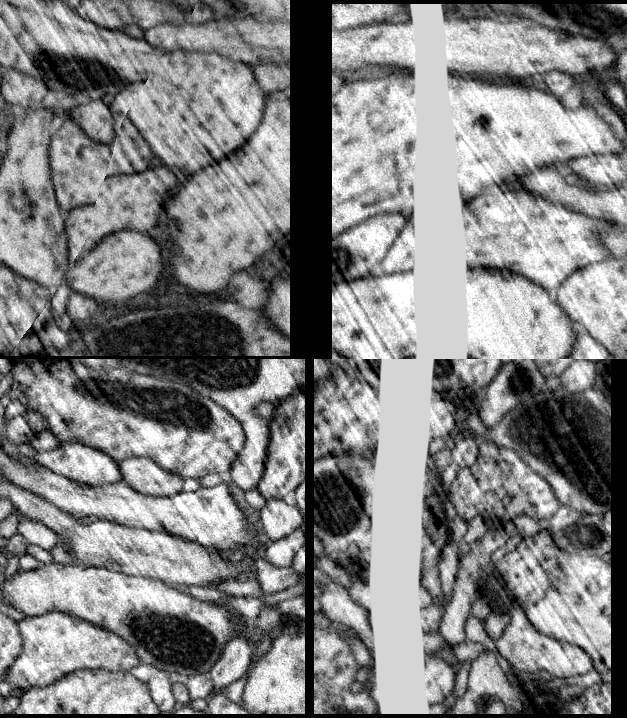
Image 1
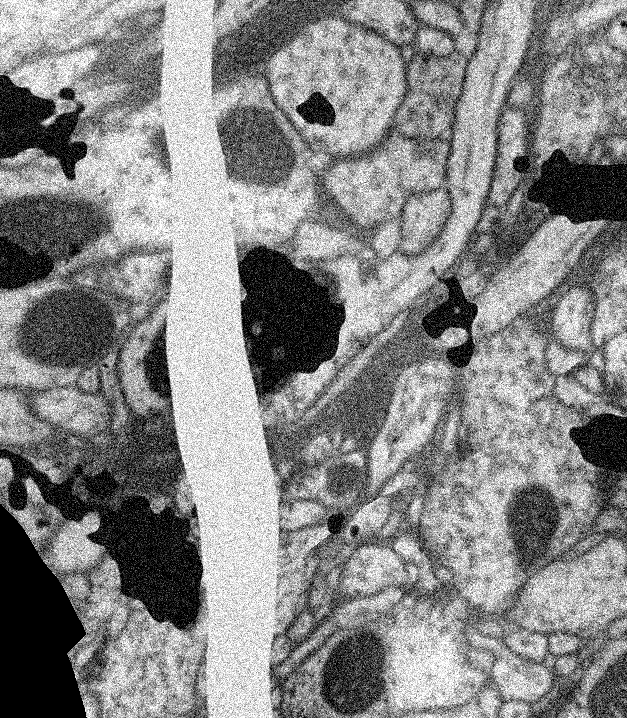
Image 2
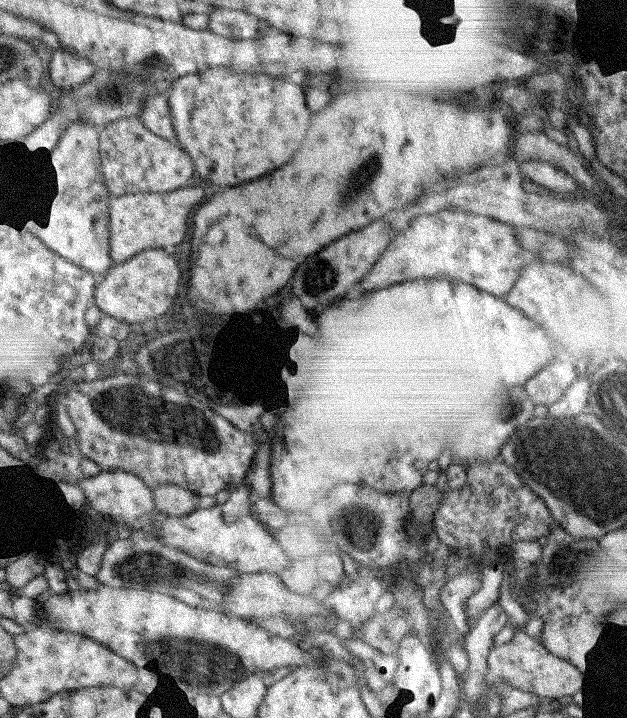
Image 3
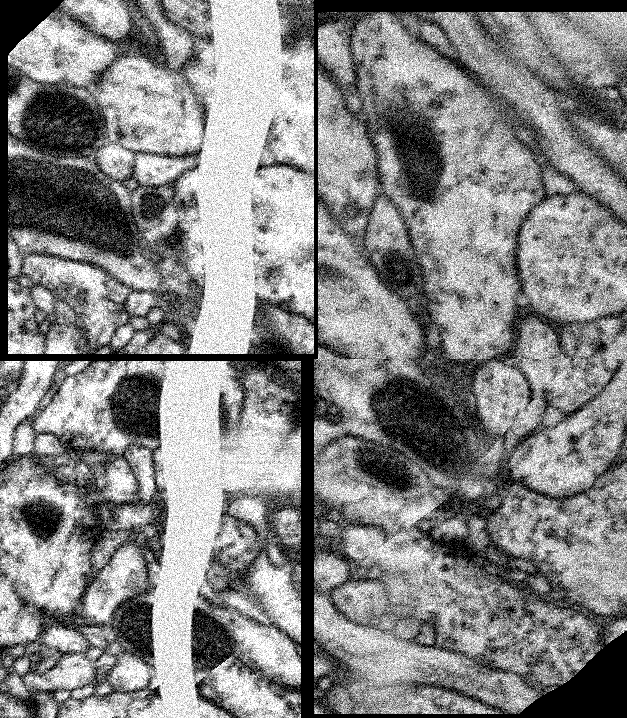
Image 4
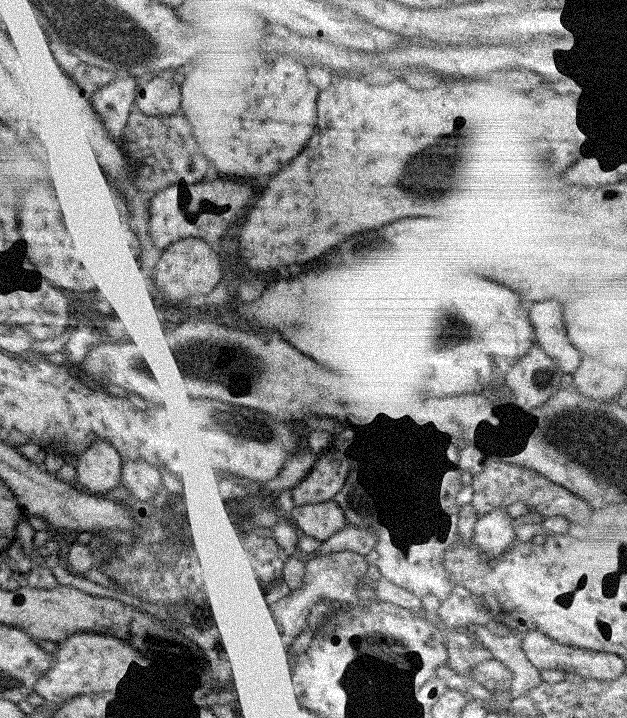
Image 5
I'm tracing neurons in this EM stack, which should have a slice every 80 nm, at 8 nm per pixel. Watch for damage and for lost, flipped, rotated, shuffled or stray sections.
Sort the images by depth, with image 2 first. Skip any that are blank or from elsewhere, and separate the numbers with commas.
2, 5, 4, 1, 3

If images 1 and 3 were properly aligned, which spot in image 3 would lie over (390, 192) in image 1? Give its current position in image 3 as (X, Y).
(386, 201)

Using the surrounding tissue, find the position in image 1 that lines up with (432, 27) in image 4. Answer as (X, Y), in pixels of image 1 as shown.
(561, 75)

